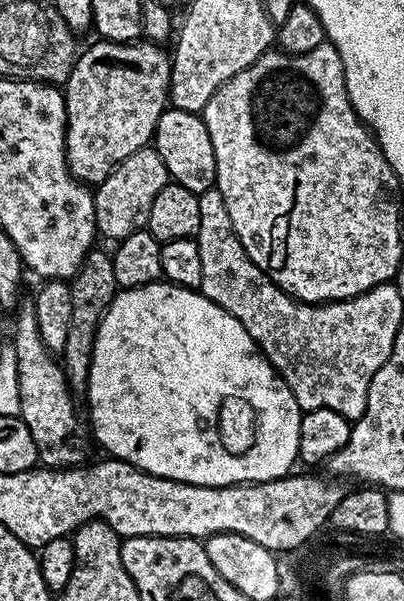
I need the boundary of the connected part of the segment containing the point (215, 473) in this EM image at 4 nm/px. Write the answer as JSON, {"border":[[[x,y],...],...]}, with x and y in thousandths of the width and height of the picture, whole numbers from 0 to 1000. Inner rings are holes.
{"border":[[[389,469],[349,479],[309,479],[290,484],[272,502],[252,536],[243,542],[243,556],[233,569],[233,589],[223,602],[223,629],[218,631],[218,686],[228,691],[228,719],[238,732],[260,745],[270,760],[309,765],[354,785],[376,792],[399,792],[413,799],[438,799],[453,805],[510,809],[512,812],[567,812],[574,805],[646,805],[661,799],[691,799],[725,784],[723,770],[735,770],[738,715],[748,691],[738,669],[708,642],[691,619],[653,594],[644,577],[609,556],[609,542],[589,536],[550,509],[520,502],[480,479],[443,479],[438,473]]]}

